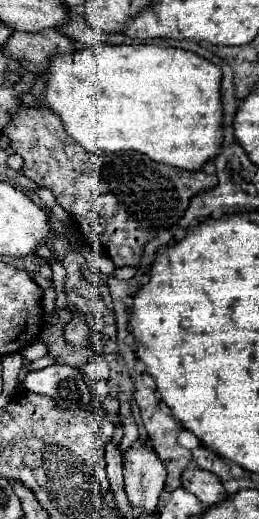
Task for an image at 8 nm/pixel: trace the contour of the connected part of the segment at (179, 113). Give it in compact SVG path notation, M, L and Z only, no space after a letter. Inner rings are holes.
M102 45L102 47L86 47L82 51L74 51L70 55L56 55L50 61L52 67L48 67L46 71L46 105L56 111L62 117L64 129L66 133L78 143L82 145L86 151L90 153L98 153L98 151L106 151L106 153L116 153L116 151L138 151L148 155L152 161L164 163L164 165L172 165L172 167L180 167L186 171L200 171L204 167L204 163L208 163L210 159L214 159L220 151L222 151L222 93L220 93L220 81L222 81L222 69L214 63L210 63L208 59L190 53L190 51L182 51L182 49L172 49L172 47L162 47L162 45Z

